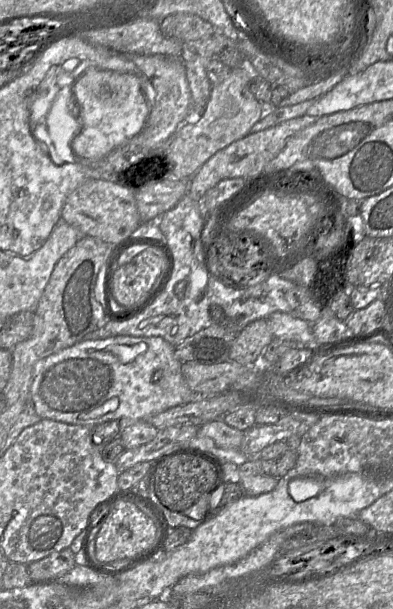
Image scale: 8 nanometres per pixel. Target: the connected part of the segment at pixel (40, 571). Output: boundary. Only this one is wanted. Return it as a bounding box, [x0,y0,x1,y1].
[27,548,76,583]

